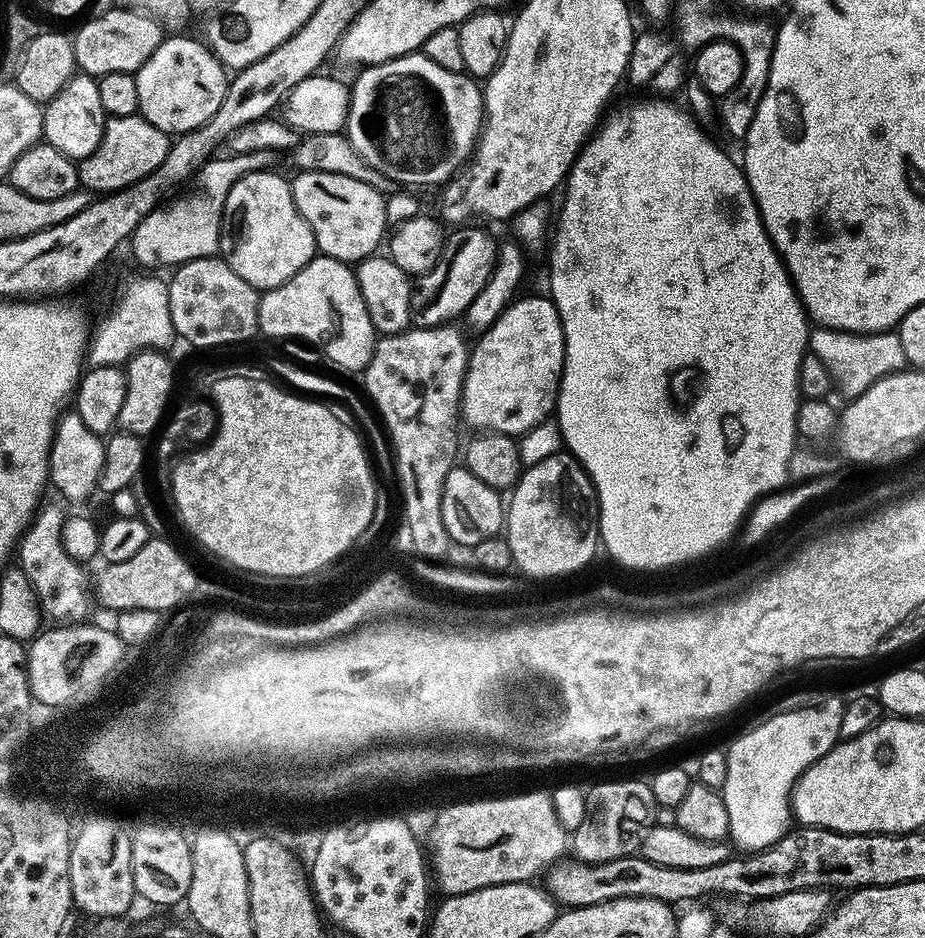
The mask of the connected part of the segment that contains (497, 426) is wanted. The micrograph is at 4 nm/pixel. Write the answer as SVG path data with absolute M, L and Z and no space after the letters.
M536 296L533 300L517 299L511 307L500 315L500 320L484 335L479 337L480 345L475 345L468 362L468 376L464 379L464 398L462 401L462 416L472 428L480 428L484 434L503 434L513 438L523 437L525 432L537 428L539 424L545 423L555 413L556 401L560 394L560 377L564 375L564 327L560 321L560 312L552 303L551 299Z

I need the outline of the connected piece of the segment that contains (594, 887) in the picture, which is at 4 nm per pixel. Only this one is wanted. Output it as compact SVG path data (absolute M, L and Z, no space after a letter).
M624 857L614 862L598 865L583 864L566 858L552 866L547 873L549 893L566 908L589 904L613 903L620 899L662 901L678 904L682 900L698 898L705 894L702 886L688 886L692 874L680 868L665 868L649 861L647 857Z

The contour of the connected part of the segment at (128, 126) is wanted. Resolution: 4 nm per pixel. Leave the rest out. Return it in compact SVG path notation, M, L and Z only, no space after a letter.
M139 114L109 119L98 150L89 160L79 161L81 185L94 194L115 194L133 188L146 177L156 175L166 162L173 143L173 137L155 128Z

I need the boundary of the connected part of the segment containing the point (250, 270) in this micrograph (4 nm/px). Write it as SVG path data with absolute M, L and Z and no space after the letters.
M279 171L250 173L230 190L228 207L229 217L237 216L240 219L240 245L232 252L231 271L237 272L250 286L254 286L261 293L277 291L289 284L311 260L317 259L315 235L312 227L304 220L295 205L295 196L292 193L292 185L288 180L284 181L279 176Z

